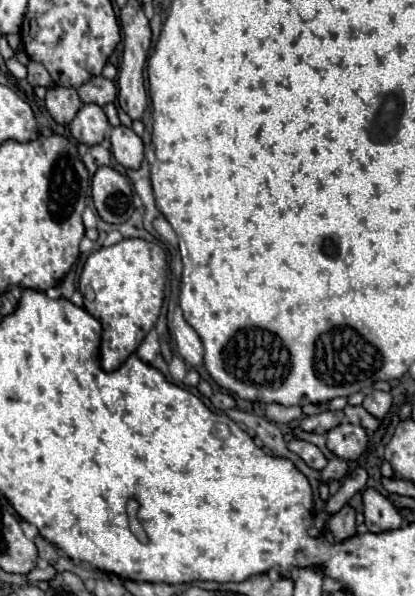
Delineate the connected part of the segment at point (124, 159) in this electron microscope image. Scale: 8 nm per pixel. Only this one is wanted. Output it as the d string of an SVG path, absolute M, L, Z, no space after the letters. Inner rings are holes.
M124 125L112 127L110 141L112 141L112 155L122 167L130 167L130 169L140 167L144 159L144 145L142 139L130 127Z

